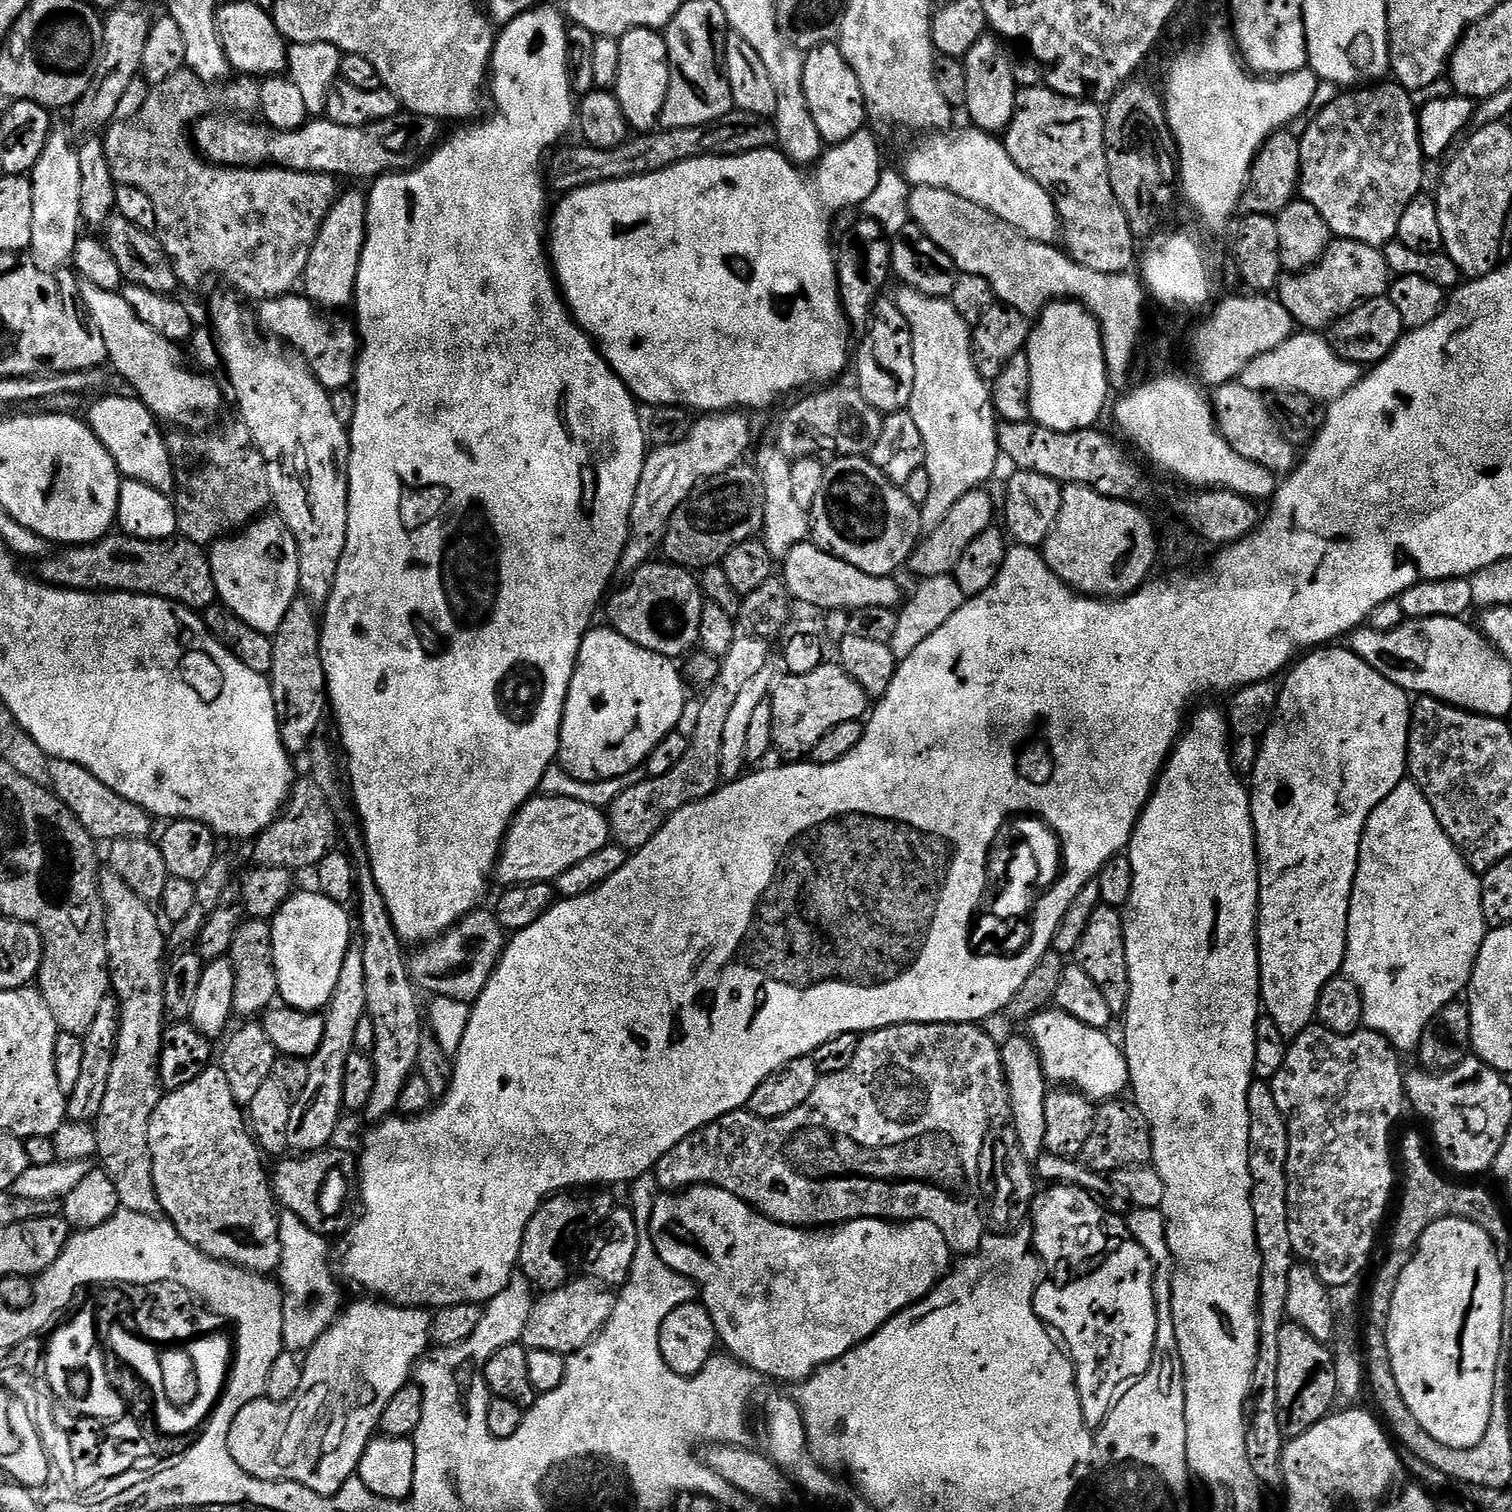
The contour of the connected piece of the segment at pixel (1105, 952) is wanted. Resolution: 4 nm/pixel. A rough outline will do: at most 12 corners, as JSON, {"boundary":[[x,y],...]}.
{"boundary":[[1096,907],[1075,967],[1113,1017],[1130,998],[1121,909]]}

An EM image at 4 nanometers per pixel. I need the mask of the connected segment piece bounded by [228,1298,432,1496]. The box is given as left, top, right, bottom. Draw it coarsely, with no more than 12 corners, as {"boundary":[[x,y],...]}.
{"boundary":[[348,1304],[228,1454],[334,1496],[429,1351],[431,1311]]}

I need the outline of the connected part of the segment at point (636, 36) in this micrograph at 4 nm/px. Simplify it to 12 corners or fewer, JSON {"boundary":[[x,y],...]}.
{"boundary":[[654,28],[619,37],[614,89],[633,133],[659,125],[668,47]]}

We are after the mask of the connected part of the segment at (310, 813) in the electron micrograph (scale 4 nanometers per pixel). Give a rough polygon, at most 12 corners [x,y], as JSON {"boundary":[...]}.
{"boundary":[[309,785],[255,837],[266,868],[312,870],[337,847],[338,824]]}

